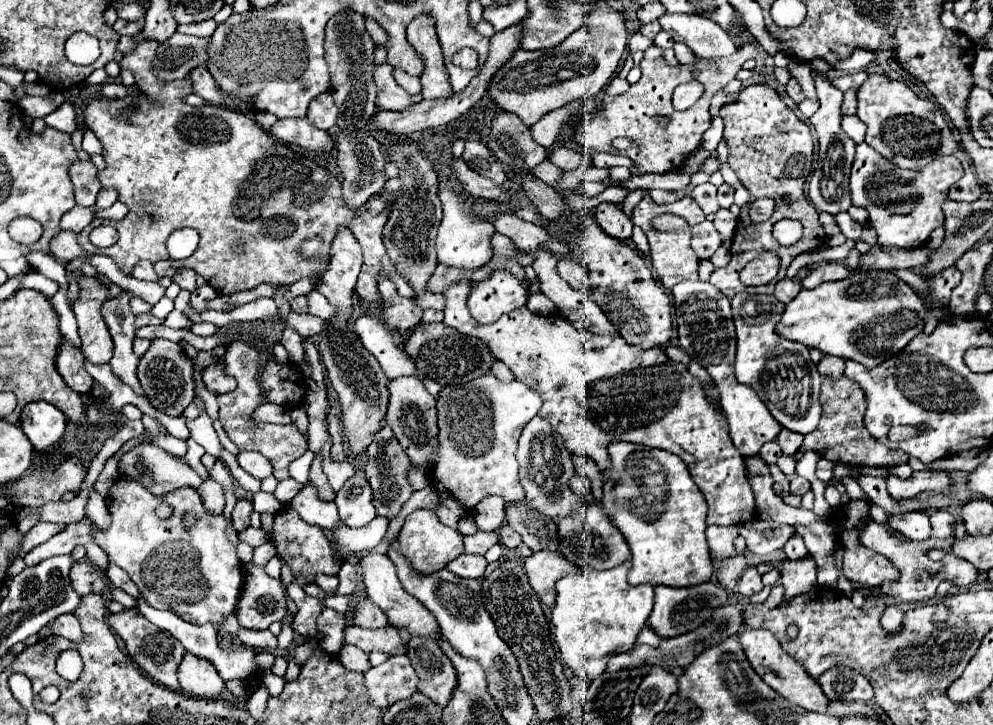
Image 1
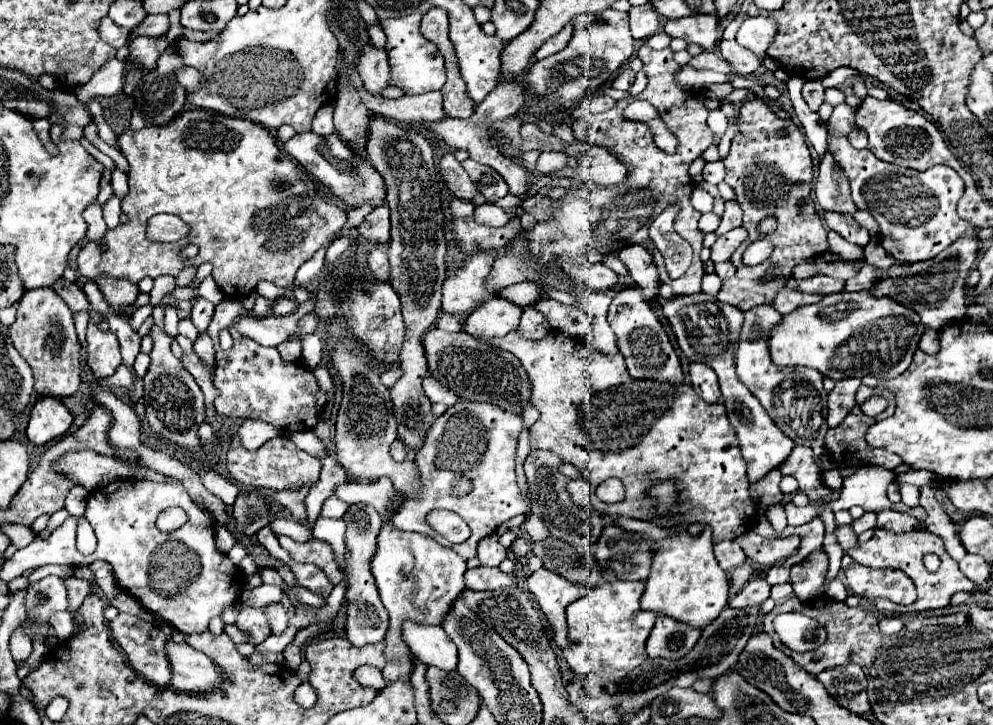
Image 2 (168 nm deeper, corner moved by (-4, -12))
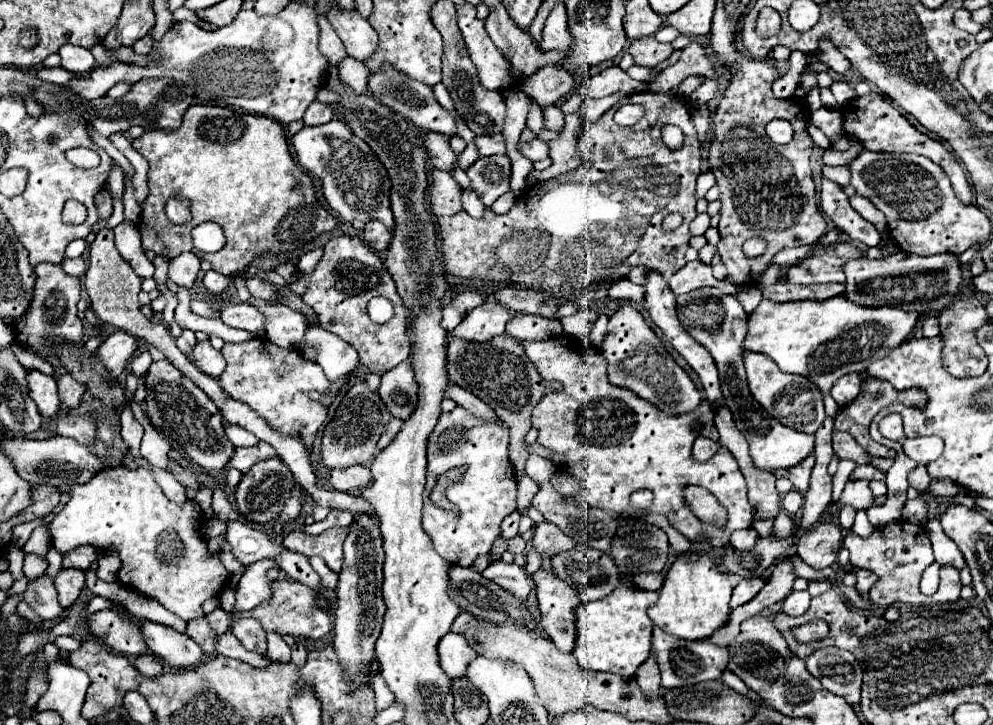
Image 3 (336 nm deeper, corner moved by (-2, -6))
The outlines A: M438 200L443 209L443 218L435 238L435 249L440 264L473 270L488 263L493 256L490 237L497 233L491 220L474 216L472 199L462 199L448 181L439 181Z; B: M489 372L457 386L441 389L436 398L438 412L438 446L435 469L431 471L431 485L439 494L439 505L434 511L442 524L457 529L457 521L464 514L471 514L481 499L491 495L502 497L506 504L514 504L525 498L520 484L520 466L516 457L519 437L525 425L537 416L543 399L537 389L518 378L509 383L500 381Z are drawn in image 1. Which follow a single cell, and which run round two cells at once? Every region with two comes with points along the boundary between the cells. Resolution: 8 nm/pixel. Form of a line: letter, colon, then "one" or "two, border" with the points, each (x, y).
A: one
B: one

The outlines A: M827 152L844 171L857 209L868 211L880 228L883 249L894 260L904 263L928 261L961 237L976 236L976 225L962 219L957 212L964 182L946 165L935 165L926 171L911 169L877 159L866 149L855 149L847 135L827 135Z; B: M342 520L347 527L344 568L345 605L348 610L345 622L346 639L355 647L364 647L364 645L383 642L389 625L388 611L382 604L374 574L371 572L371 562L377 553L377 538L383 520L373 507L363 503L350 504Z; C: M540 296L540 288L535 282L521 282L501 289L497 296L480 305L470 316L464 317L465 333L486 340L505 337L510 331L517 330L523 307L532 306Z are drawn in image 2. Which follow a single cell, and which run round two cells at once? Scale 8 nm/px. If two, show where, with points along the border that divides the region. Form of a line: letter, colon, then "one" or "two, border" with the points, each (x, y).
A: one
B: one
C: two, border (497, 296), (500, 295), (508, 298), (522, 307)

